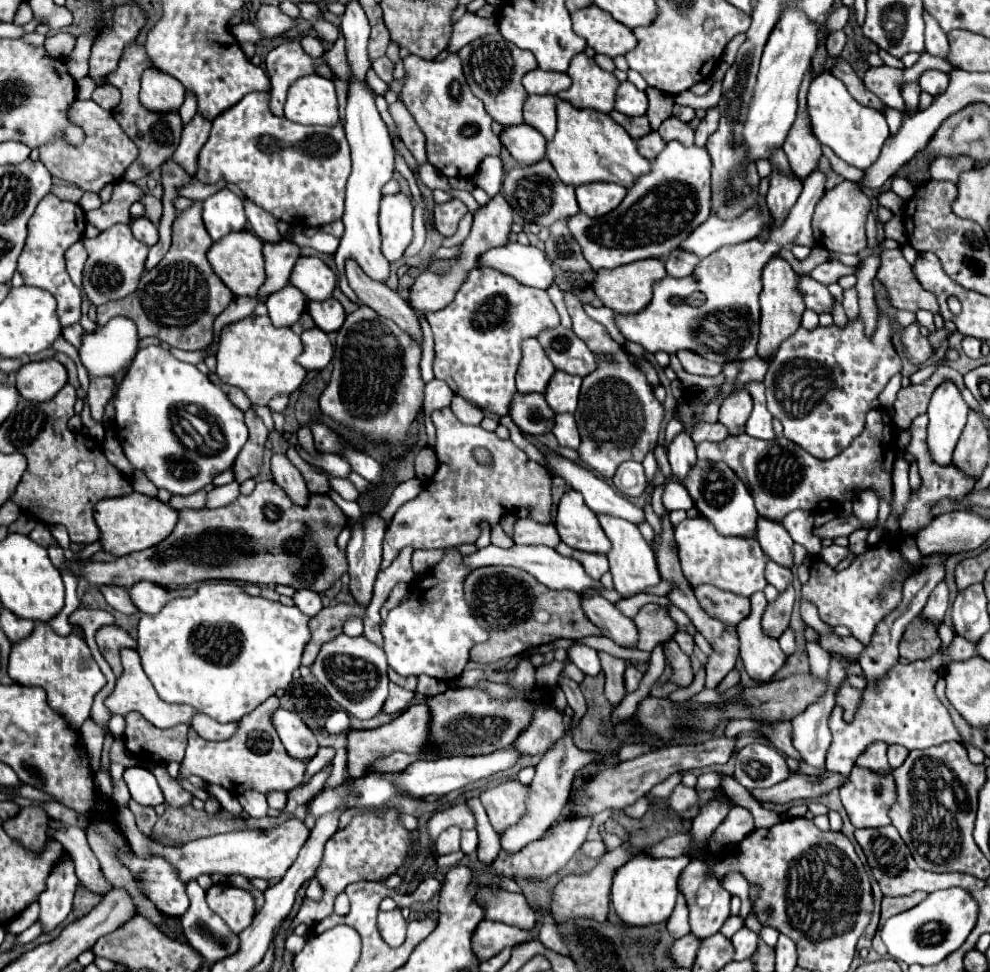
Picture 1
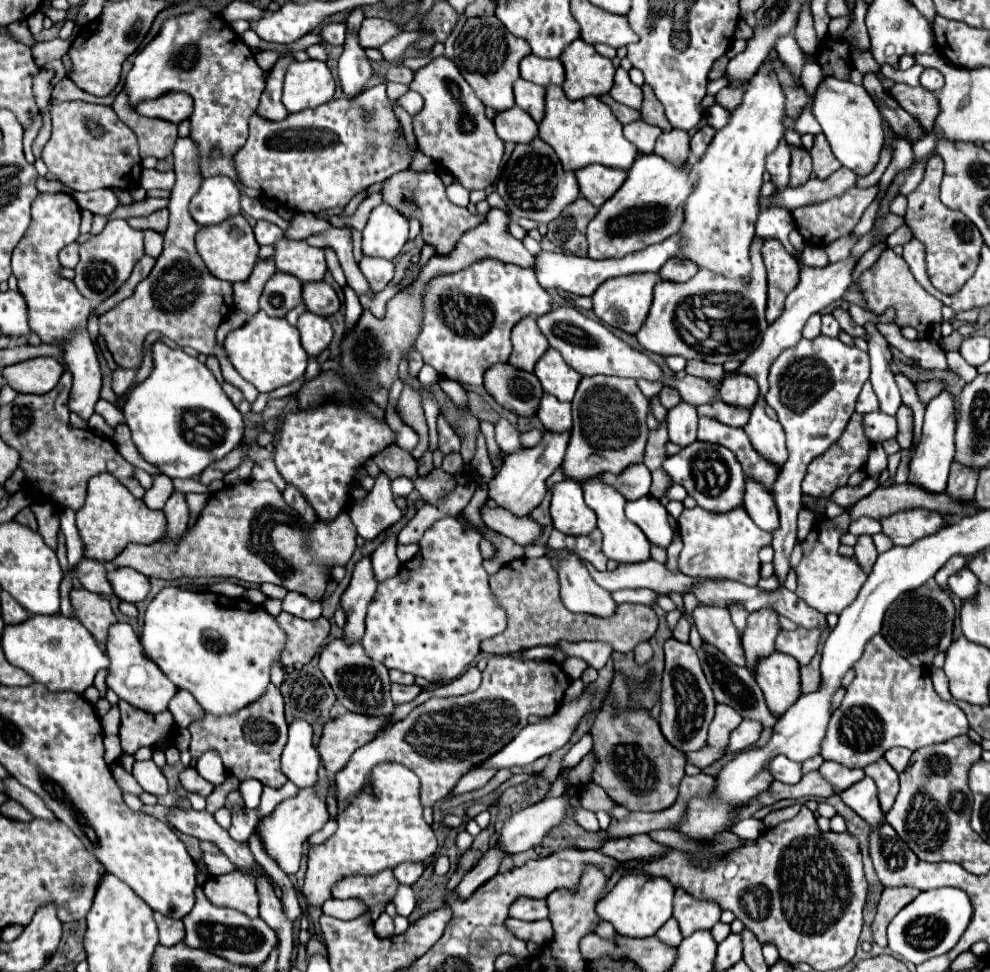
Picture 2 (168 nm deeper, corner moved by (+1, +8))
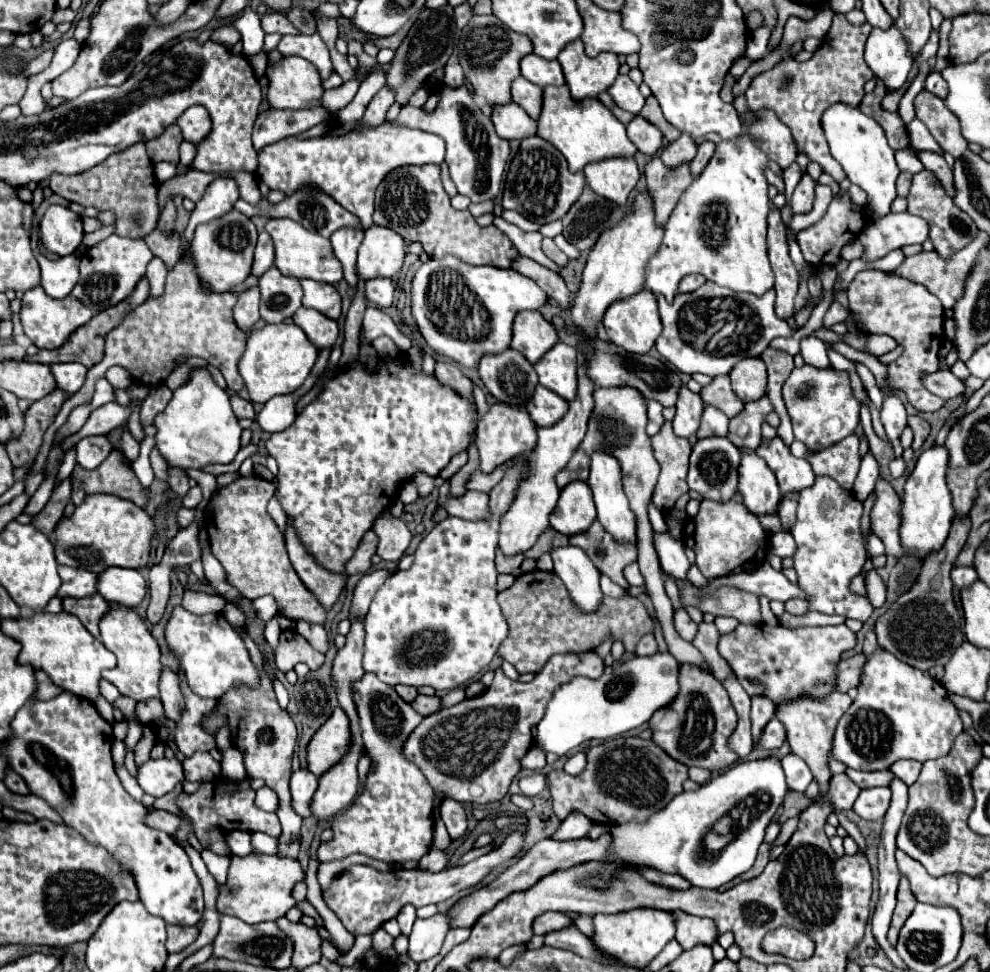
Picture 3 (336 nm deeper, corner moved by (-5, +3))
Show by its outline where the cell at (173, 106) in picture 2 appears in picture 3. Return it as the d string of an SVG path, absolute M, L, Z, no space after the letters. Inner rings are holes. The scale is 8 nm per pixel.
M190 106L178 120L176 124L180 126L184 140L190 140L198 144L208 132L210 132L210 116L206 108L202 106Z

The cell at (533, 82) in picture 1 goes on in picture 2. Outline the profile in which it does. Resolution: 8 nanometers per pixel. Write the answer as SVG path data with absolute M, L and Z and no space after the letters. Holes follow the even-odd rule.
M526 55L520 61L520 77L542 87L562 85L564 67L560 59L542 59L536 55Z

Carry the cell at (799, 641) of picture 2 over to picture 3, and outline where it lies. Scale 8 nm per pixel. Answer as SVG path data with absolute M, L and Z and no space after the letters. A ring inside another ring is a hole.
M766 624L758 626L738 626L728 634L720 634L718 650L726 662L736 672L742 688L754 694L766 694L774 704L794 698L798 694L826 696L832 692L836 664L844 650L854 648L856 634L848 626L824 626L824 628L770 628Z

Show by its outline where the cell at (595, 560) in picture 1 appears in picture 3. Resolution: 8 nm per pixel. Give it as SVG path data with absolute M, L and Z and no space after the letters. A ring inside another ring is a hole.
M594 522L590 526L590 530L570 536L568 540L572 546L582 548L602 574L606 574L612 582L628 588L628 582L622 576L622 570L624 570L624 566L628 566L630 562L636 560L634 546L616 544L610 538L610 534L600 526L600 522Z

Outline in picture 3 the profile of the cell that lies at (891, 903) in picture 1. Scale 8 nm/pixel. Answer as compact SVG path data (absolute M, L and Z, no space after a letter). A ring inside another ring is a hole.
M902 878L900 880L900 888L898 888L898 904L894 908L894 916L892 916L892 924L890 924L890 930L888 930L888 942L892 946L896 946L896 938L898 938L898 932L902 928L902 924L906 922L906 918L910 916L910 912L914 910L916 906L916 896L912 894L910 886L908 886L908 880Z

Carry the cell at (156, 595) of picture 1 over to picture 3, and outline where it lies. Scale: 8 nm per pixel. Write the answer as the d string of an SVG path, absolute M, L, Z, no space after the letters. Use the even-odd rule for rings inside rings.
M114 566L98 574L98 594L112 604L134 608L146 596L146 580L138 570Z

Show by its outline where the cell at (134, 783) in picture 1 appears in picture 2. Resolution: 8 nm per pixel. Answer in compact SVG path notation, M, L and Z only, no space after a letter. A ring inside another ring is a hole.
M136 761L132 775L136 777L136 781L140 783L140 787L146 793L152 793L152 795L166 795L168 793L166 777L156 767L154 761Z

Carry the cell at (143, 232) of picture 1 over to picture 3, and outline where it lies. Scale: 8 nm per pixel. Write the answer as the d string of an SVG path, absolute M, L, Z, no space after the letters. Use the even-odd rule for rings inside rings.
M156 256L150 260L148 270L146 270L146 278L150 280L150 294L152 296L160 296L164 290L164 280L166 280L168 268L166 264L162 264L162 260L158 260Z

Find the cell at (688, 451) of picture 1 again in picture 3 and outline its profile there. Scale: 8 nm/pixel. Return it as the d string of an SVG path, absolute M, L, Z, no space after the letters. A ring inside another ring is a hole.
M686 386L680 388L680 396L676 402L676 416L672 420L674 434L682 438L690 438L698 432L698 424L702 420L704 402L698 394L690 392Z

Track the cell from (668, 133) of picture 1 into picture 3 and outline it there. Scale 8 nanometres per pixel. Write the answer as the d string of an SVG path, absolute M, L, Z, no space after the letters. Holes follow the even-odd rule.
M654 156L646 164L646 180L654 194L654 210L658 224L666 224L678 198L692 182L690 166L688 162L682 162L676 168L666 168L666 164L662 164L662 158Z

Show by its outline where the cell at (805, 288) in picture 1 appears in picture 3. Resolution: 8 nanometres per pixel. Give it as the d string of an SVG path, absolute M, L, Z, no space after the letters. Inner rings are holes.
M938 370L934 374L926 374L926 376L922 376L922 382L932 394L936 394L944 400L950 400L964 392L962 380L956 378L950 370Z

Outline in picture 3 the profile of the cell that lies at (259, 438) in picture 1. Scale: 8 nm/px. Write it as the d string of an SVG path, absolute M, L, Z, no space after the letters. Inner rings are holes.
M194 486L194 488L190 488L190 492L184 496L182 506L186 506L186 508L194 508L194 506L198 506L200 500L202 500L202 490L200 490L200 486Z

